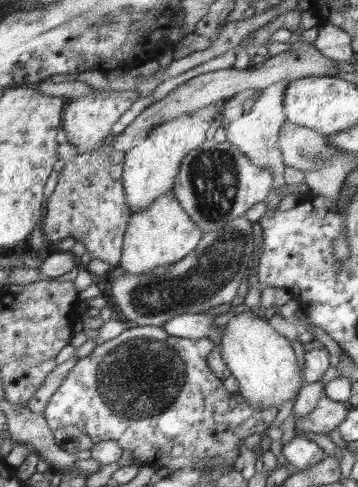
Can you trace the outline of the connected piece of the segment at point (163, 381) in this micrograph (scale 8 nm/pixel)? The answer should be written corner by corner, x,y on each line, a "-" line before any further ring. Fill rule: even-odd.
149,325
128,328
120,337
111,339
107,343
100,343
91,355
87,355
87,357
83,357
83,359
78,361
77,365
73,367
72,371
69,372
69,375
61,383
59,389
53,393
51,401
47,403
47,407
42,412
43,417
48,421
49,427
53,431
63,427
78,426
83,430
83,433
86,433
93,440
94,444
100,441
115,440
122,447
122,450
131,451
133,458
139,460
138,464
143,464
143,466
160,469
169,467
169,463
171,463
171,471
179,471
191,468
195,464
205,464
207,460
211,460
213,468
215,466
235,467
240,465
240,454
237,447
239,441
242,439
251,440
254,436
265,432
275,419
279,408
272,407
267,410
254,410
247,404
247,400
243,398
243,395
227,392
223,381
215,376
214,372
211,372
209,356
215,348
215,344
209,338
197,340
179,338
178,336
170,335
163,326

